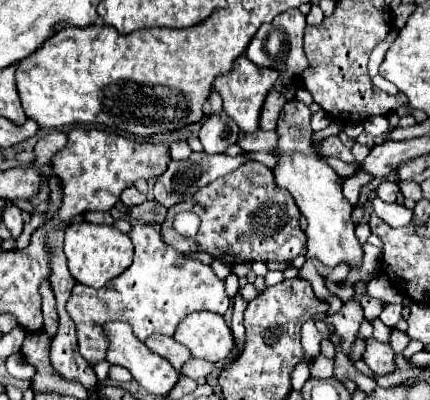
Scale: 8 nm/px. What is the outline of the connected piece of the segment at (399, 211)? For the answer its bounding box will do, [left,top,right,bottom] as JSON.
[372,197,412,227]

